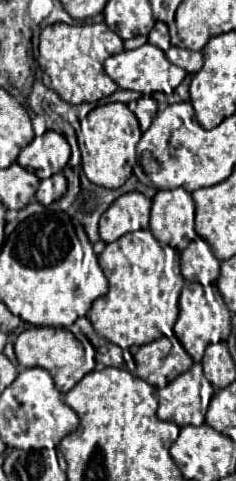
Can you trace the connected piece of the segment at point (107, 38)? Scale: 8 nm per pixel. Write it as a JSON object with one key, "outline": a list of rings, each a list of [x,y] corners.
{"outline":[[[57,22],[43,28],[41,32],[39,66],[51,78],[51,84],[49,84],[51,90],[55,90],[65,102],[69,104],[97,102],[117,90],[117,84],[105,74],[103,63],[109,56],[119,52],[123,52],[123,40],[113,30],[109,30],[105,23],[69,26],[69,24]]]}

